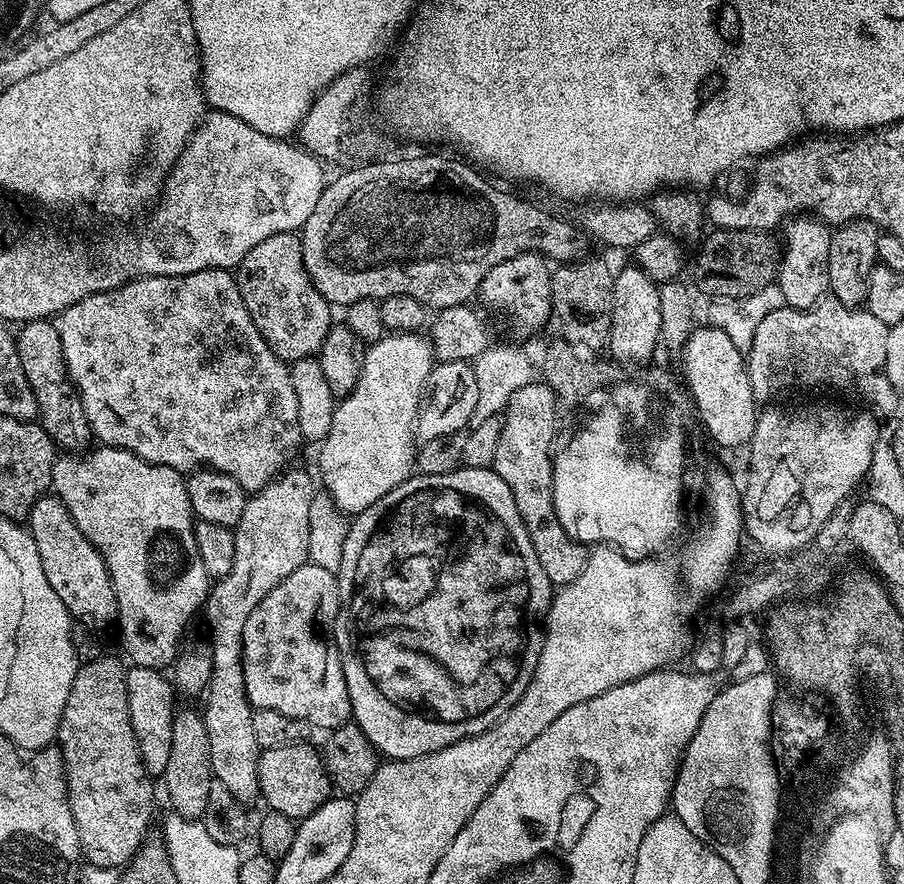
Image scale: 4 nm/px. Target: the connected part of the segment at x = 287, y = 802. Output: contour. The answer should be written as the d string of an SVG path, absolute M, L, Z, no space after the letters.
M311 743L291 744L277 748L265 748L260 753L258 762L258 782L260 796L268 803L267 807L274 812L289 816L299 822L304 817L314 814L318 806L330 799L333 791L332 781L324 768L324 758L319 751L311 748Z

